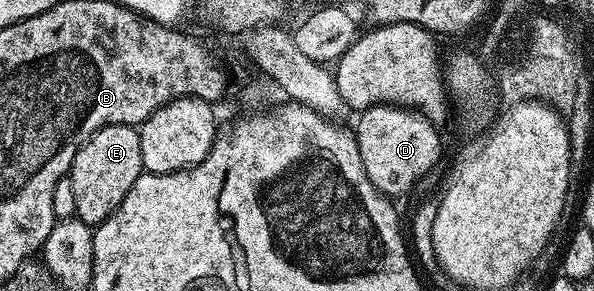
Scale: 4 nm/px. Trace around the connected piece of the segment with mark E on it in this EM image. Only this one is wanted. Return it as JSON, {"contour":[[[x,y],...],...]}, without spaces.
{"contour":[[[102,126],[79,149],[77,156],[73,156],[69,177],[76,205],[74,217],[86,226],[100,226],[119,207],[121,200],[125,200],[129,188],[137,184],[144,172],[138,129],[134,126]]]}

